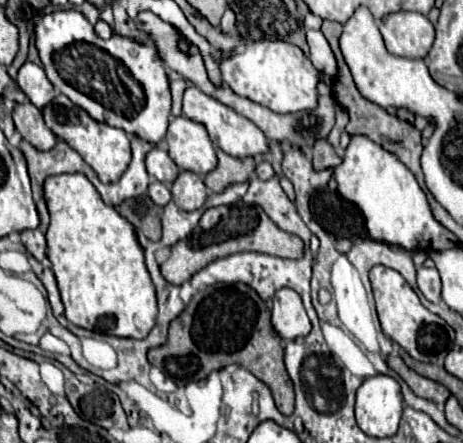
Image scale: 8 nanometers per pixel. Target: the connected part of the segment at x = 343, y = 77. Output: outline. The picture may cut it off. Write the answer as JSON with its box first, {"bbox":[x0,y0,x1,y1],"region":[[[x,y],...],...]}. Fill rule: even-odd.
{"bbox":[321,21,425,187],"region":[[[323,21],[323,27],[321,27],[325,39],[329,41],[333,53],[335,53],[335,59],[337,59],[337,75],[333,79],[333,95],[335,95],[335,101],[349,113],[349,123],[345,127],[345,131],[349,135],[367,135],[369,139],[375,139],[383,149],[391,151],[401,163],[405,163],[407,169],[411,169],[411,173],[417,177],[419,185],[425,187],[425,181],[423,181],[423,173],[421,173],[421,165],[419,165],[419,157],[421,157],[421,151],[423,151],[423,145],[421,145],[421,133],[409,125],[409,123],[403,123],[399,121],[395,115],[389,115],[385,109],[381,109],[379,105],[367,101],[361,97],[361,93],[357,91],[355,83],[353,83],[353,77],[351,77],[351,71],[339,51],[339,37],[341,37],[341,23],[335,23],[335,21]]]}

